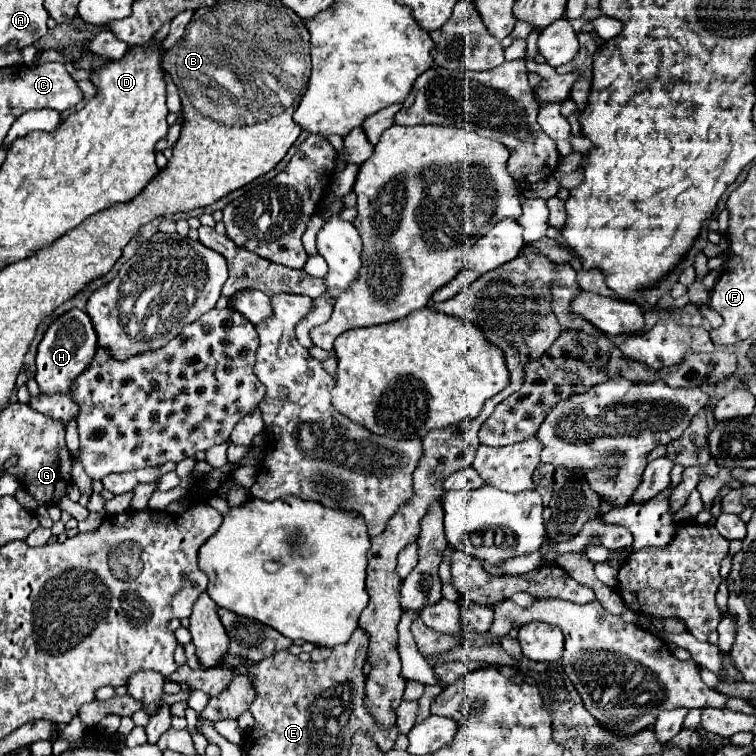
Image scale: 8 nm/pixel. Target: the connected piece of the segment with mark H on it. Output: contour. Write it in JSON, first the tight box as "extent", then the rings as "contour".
{"extent":[37,309,97,395],"contour":[[[71,309],[63,313],[45,333],[43,341],[37,347],[37,385],[43,395],[69,393],[75,377],[83,373],[97,351],[97,335],[93,331],[91,319],[81,309]]]}

